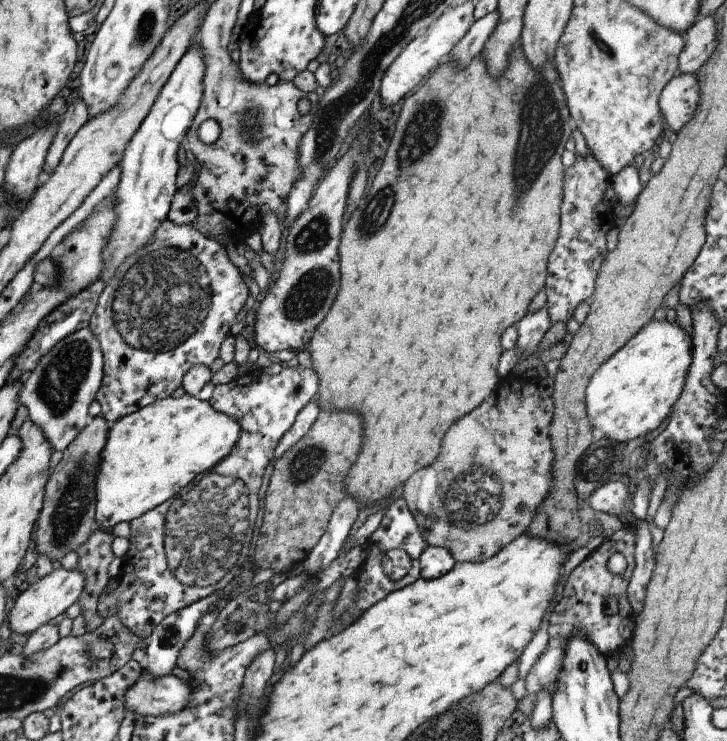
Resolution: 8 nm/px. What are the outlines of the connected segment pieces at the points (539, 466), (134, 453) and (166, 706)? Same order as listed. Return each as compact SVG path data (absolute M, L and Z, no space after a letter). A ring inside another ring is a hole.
M512 374L501 377L500 381L496 384L493 394L483 400L483 402L479 404L479 408L475 408L475 410L471 410L467 416L459 418L459 420L445 432L445 436L443 436L443 440L441 440L441 448L439 448L435 460L431 464L428 464L427 468L414 472L402 484L402 499L406 502L409 510L411 510L410 513L419 529L419 534L423 537L427 546L431 545L432 547L441 547L448 550L456 563L476 563L491 558L512 540L515 540L519 535L523 535L524 532L527 532L535 508L546 498L550 490L550 476L552 475L550 468L553 453L548 439L548 426L554 411L552 401L553 389L554 380L552 377L541 378L537 376L534 379L530 379L522 375L513 376Z
M184 394L179 398L169 396L163 400L153 401L151 404L145 405L143 408L137 409L131 414L122 416L119 420L110 424L104 447L101 448L98 454L98 465L94 476L94 487L96 490L96 501L94 506L95 527L103 530L111 530L118 522L129 522L138 516L141 516L143 513L146 513L148 510L155 508L155 506L161 504L163 501L175 496L177 492L181 492L181 490L185 489L198 474L209 470L209 468L213 467L214 464L217 464L219 460L226 457L231 448L234 447L234 444L238 442L241 434L242 429L234 417L227 416L225 413L219 413L207 401L200 401L187 394Z
M145 668L122 696L123 708L133 717L137 715L161 716L186 709L190 690L174 675L151 676Z

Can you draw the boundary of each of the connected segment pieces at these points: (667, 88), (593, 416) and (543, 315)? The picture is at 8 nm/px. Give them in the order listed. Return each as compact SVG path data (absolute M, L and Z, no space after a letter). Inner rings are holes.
M675 74L662 88L658 107L668 132L677 132L691 120L699 100L698 84L693 74Z
M651 319L642 326L617 352L614 352L592 374L584 392L586 417L594 437L626 443L637 436L647 436L662 420L670 415L681 394L689 365L692 361L692 334L688 334L675 321Z
M545 306L525 313L516 323L517 346L520 348L520 354L529 353L531 346L537 346L543 334L550 326L550 318Z

